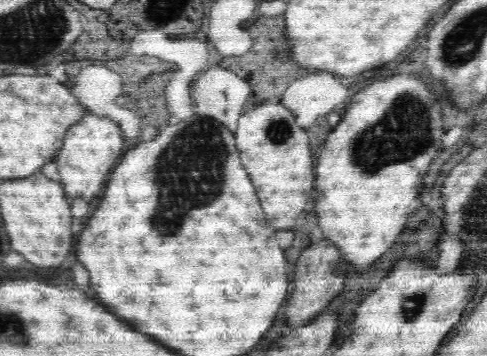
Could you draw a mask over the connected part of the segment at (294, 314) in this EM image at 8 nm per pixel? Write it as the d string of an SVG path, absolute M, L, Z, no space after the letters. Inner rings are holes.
M326 240L311 244L308 250L304 249L295 266L294 290L286 304L286 322L290 324L290 328L303 326L312 316L319 316L318 312L329 308L336 296L342 292L346 270L348 270L347 260L344 258L340 249L334 246L333 242L328 244Z

